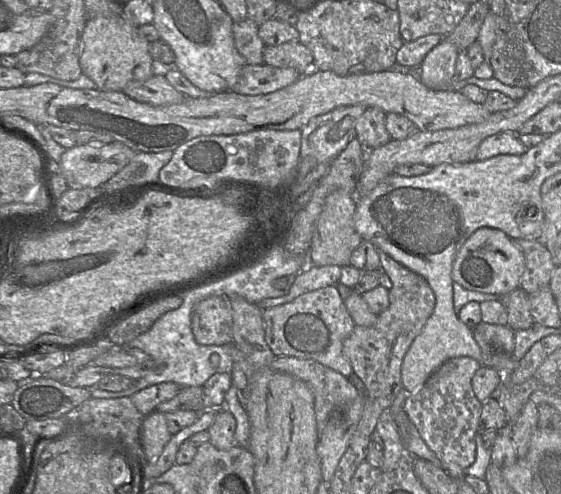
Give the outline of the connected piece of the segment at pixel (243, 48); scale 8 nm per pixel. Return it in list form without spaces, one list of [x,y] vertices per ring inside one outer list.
[[[249,18],[234,22],[232,26],[235,46],[248,65],[264,64],[263,50],[265,43],[258,36],[258,27]]]

